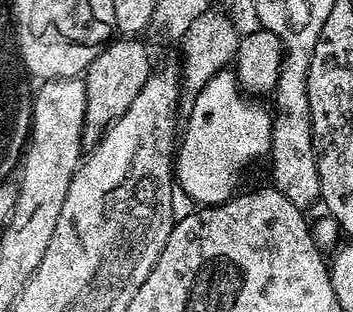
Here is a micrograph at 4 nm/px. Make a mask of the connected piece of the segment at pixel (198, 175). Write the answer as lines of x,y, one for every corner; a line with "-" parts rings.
223,70
206,83
193,97
186,129
181,129
172,165
177,187
192,198
195,205
222,204
235,195
242,171
252,160
270,151
272,116
258,104
249,104
247,93
240,90
235,73

